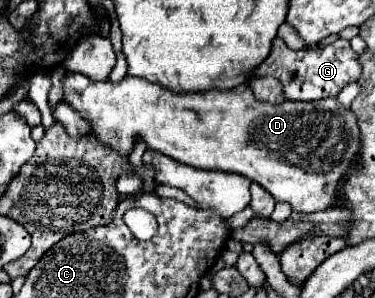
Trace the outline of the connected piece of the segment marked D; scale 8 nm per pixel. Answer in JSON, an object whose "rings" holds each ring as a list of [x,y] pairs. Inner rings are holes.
{"rings":[[[65,73],[63,99],[89,123],[89,133],[111,151],[129,157],[137,137],[147,143],[147,149],[159,151],[179,163],[197,169],[215,169],[249,177],[267,189],[275,201],[289,203],[295,213],[315,213],[337,203],[339,183],[345,179],[349,167],[357,161],[359,153],[359,129],[353,113],[341,109],[337,99],[321,101],[283,101],[279,105],[263,103],[253,97],[253,91],[243,83],[227,91],[205,93],[173,93],[157,83],[141,77],[123,77],[119,83],[111,79],[93,81],[81,73]]]}

